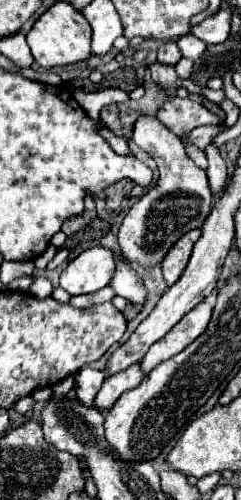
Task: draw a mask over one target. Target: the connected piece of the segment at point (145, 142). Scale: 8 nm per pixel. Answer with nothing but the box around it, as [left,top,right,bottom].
[119,115,213,269]

